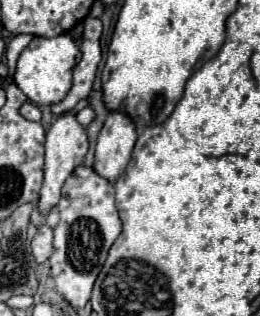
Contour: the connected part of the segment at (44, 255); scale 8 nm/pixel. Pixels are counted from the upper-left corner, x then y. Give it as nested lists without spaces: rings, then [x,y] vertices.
[[[43,225],[41,229],[37,229],[33,241],[31,241],[31,249],[33,249],[33,259],[37,263],[45,263],[51,253],[53,253],[53,229],[49,225]]]

